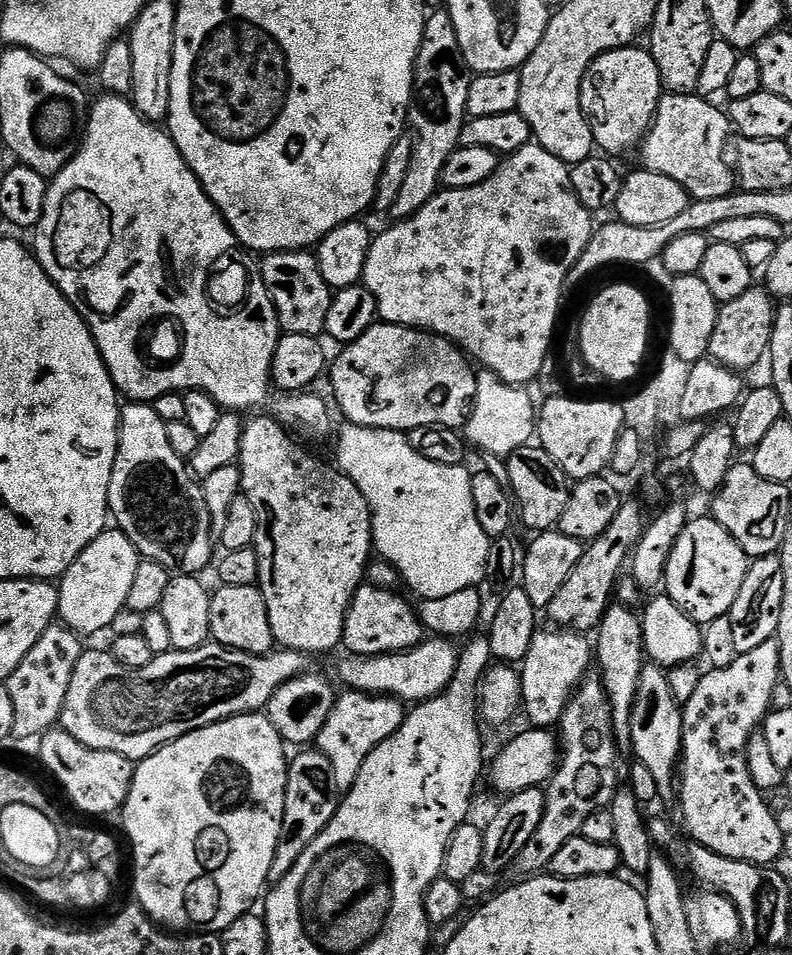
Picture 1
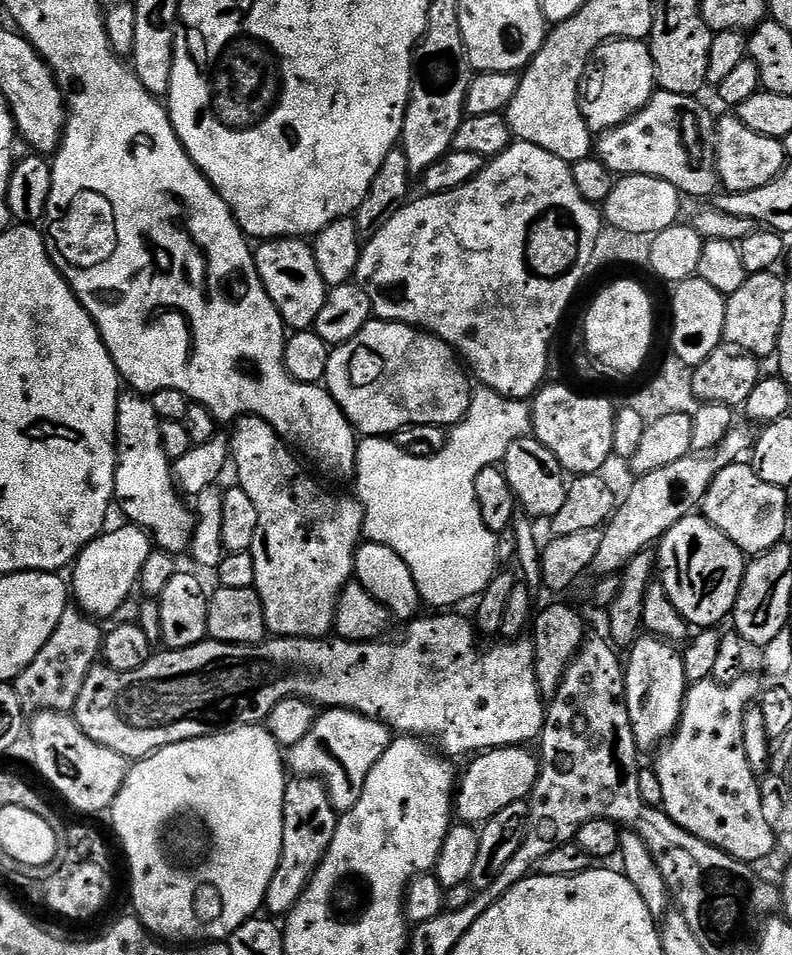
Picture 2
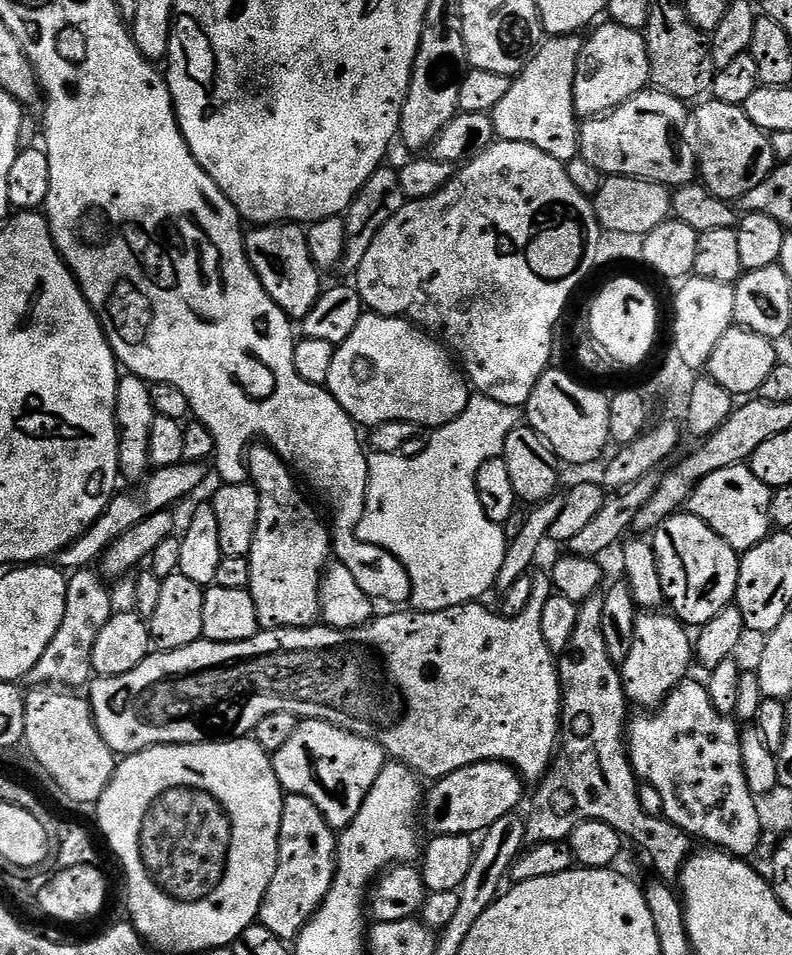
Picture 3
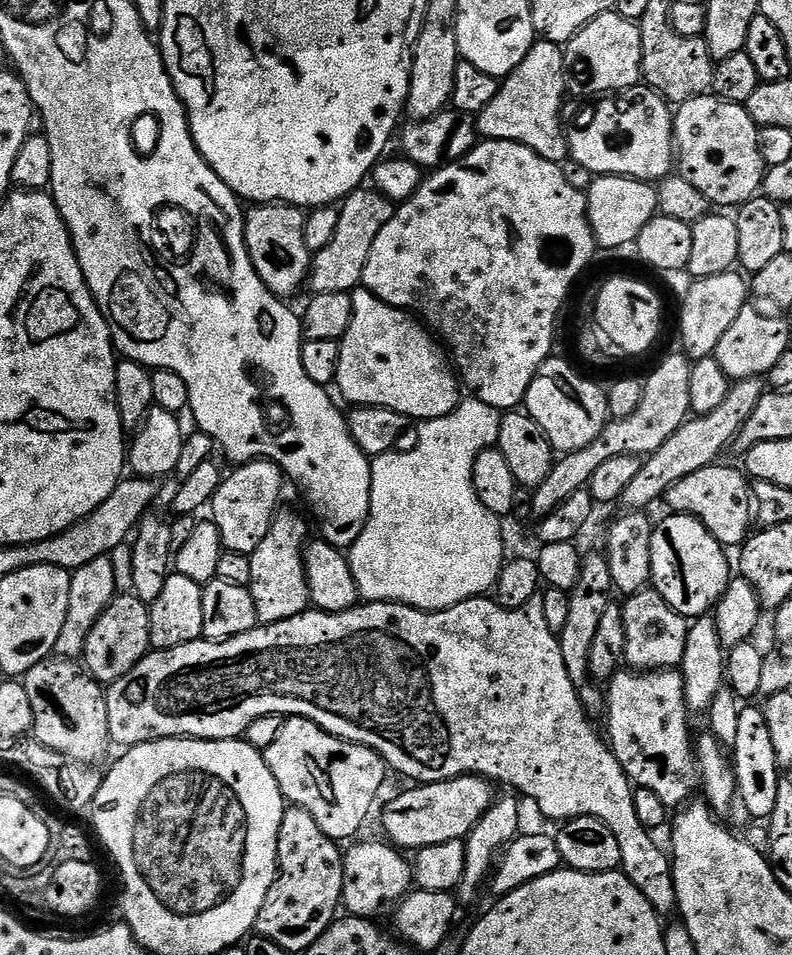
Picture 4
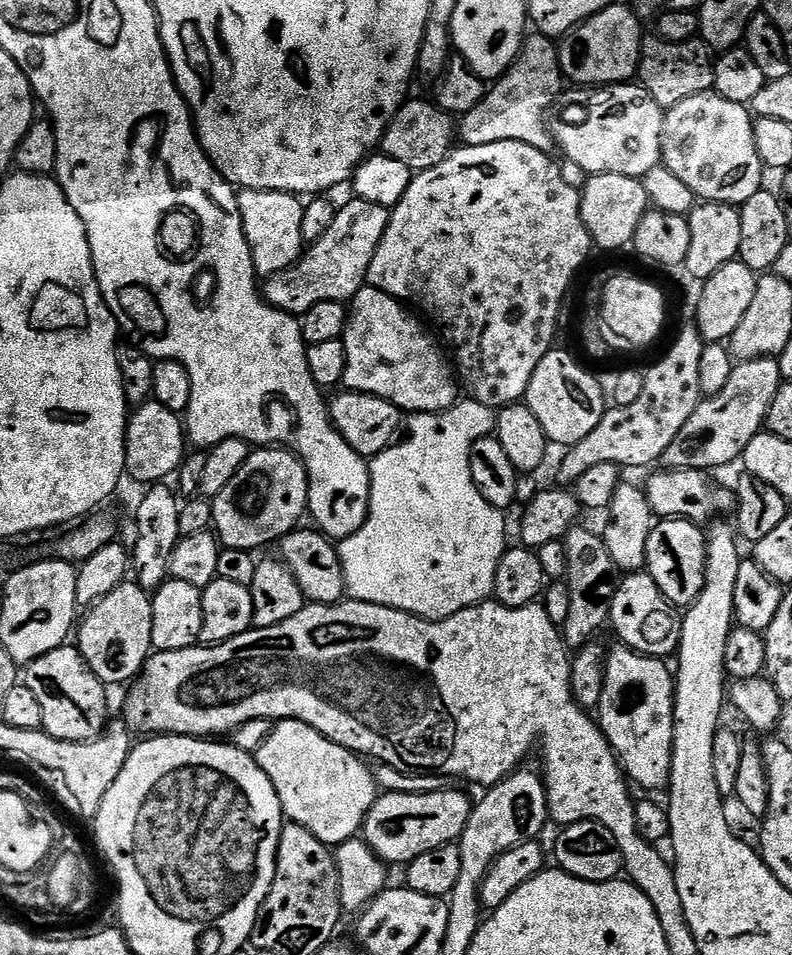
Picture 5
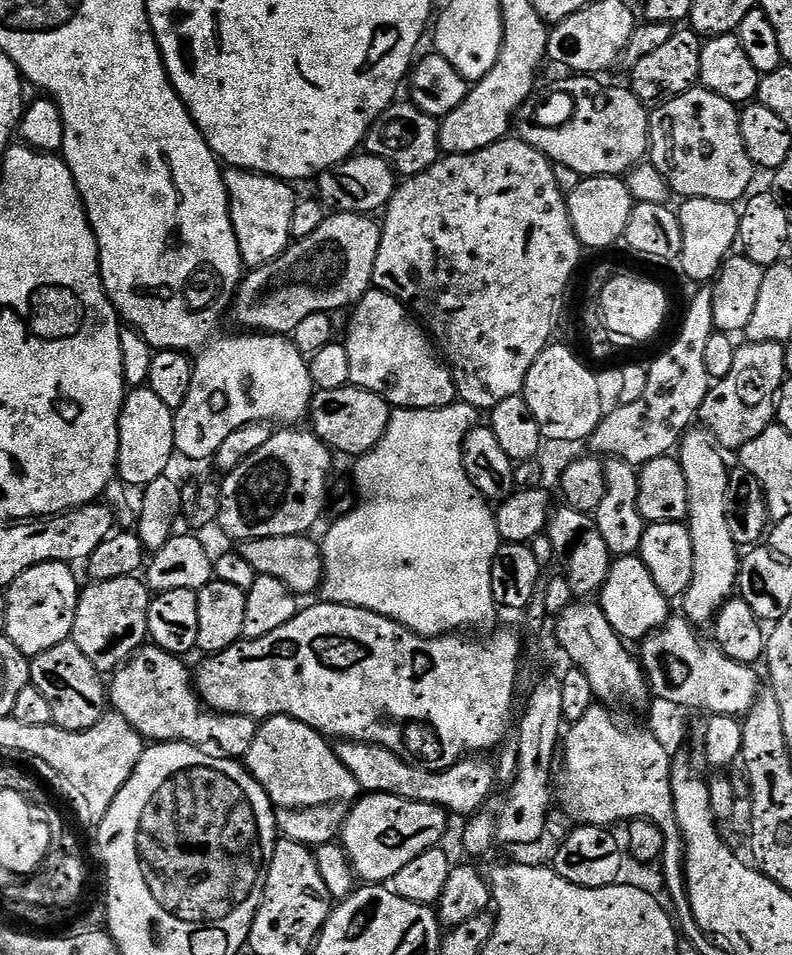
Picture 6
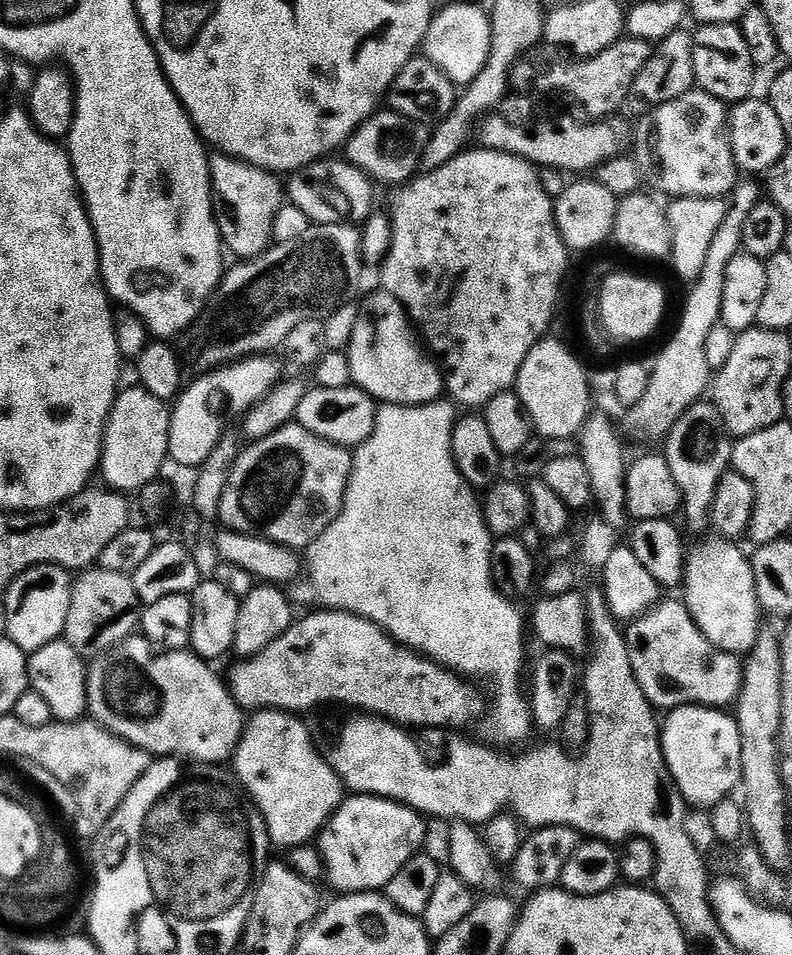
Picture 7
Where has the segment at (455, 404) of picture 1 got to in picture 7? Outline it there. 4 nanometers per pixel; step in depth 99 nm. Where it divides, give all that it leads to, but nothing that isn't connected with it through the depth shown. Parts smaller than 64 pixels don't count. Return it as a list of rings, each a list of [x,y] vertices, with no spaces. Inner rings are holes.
[[[383,290],[375,291],[365,298],[364,305],[362,303],[359,305],[358,315],[350,329],[352,337],[349,338],[348,345],[346,345],[352,384],[361,388],[363,392],[370,393],[373,400],[381,405],[435,404],[446,392],[444,373],[439,363],[422,347],[421,337],[418,335],[408,313],[398,302],[398,298],[394,298]]]

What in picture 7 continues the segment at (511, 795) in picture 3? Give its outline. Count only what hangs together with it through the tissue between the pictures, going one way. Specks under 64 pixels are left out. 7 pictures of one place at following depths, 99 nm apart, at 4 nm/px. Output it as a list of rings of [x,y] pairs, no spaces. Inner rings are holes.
[[[349,795],[340,809],[336,811],[318,837],[318,851],[322,861],[326,880],[337,888],[337,893],[351,894],[353,892],[375,892],[387,889],[390,878],[410,862],[412,856],[421,851],[424,839],[428,836],[425,817],[415,810],[398,803],[384,800],[382,797],[366,795]]]

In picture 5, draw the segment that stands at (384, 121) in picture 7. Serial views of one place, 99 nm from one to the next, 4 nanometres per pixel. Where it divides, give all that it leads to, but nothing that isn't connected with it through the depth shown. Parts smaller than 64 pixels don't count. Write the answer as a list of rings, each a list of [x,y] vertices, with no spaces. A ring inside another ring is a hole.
[[[405,99],[404,105],[389,122],[384,132],[382,148],[390,158],[398,158],[398,162],[410,166],[415,174],[438,166],[438,162],[445,160],[454,150],[458,140],[458,124],[452,113],[442,110],[431,99],[412,99]]]

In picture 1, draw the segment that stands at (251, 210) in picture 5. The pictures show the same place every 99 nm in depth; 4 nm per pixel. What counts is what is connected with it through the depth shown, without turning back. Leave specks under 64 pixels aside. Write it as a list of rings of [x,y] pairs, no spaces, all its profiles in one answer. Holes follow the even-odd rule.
[[[311,251],[273,252],[263,257],[258,271],[272,299],[281,329],[287,334],[306,334],[317,338],[325,335],[326,314],[334,292],[322,278],[315,255]]]

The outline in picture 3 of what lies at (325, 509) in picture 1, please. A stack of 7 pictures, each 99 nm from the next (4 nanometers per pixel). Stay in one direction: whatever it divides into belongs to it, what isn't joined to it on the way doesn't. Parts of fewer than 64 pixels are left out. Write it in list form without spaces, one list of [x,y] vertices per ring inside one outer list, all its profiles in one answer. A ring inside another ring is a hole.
[[[256,442],[249,447],[246,476],[260,493],[260,517],[252,550],[247,555],[250,562],[247,589],[254,598],[254,606],[258,606],[261,625],[265,629],[313,627],[320,620],[320,582],[333,555],[329,525],[300,493],[301,485],[284,459],[267,444]]]

